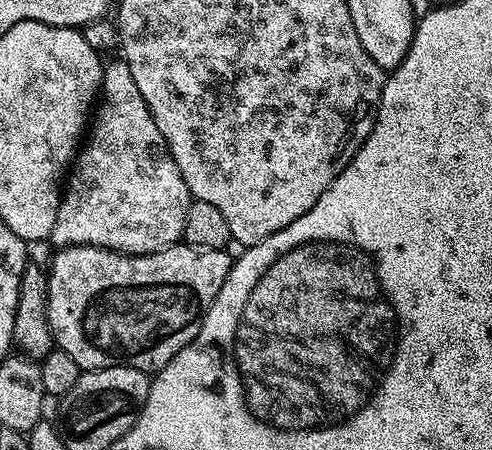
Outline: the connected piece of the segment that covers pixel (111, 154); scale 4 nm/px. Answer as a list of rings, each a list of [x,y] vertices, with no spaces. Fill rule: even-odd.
[[[123,60],[113,61],[117,62],[104,67],[99,105],[68,175],[51,242],[57,248],[102,246],[105,250],[118,250],[120,254],[153,254],[182,241],[191,195],[149,106],[143,100],[143,92],[139,92],[131,76],[131,68]]]

